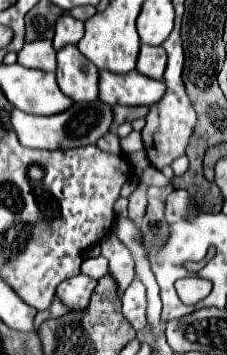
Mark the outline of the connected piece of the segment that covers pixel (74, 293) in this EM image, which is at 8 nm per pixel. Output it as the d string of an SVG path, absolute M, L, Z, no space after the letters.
M76 275L72 279L66 279L56 289L56 295L62 299L64 305L68 305L72 311L80 311L88 305L92 291L96 287L96 281L86 275Z

